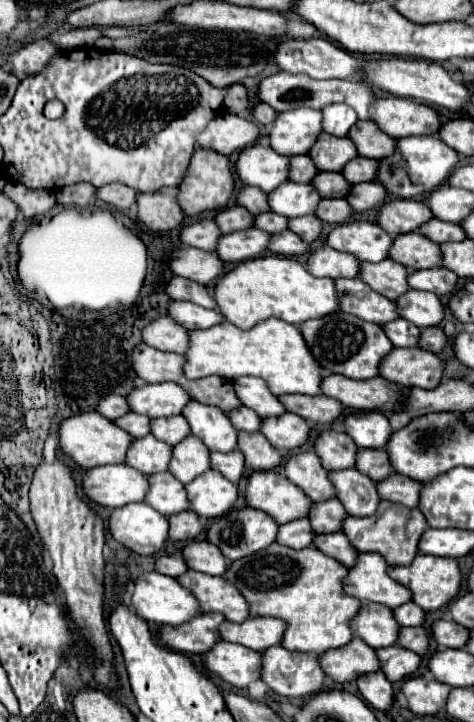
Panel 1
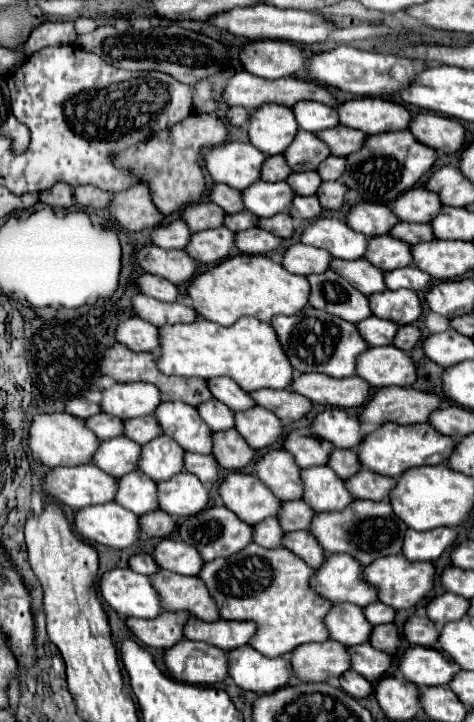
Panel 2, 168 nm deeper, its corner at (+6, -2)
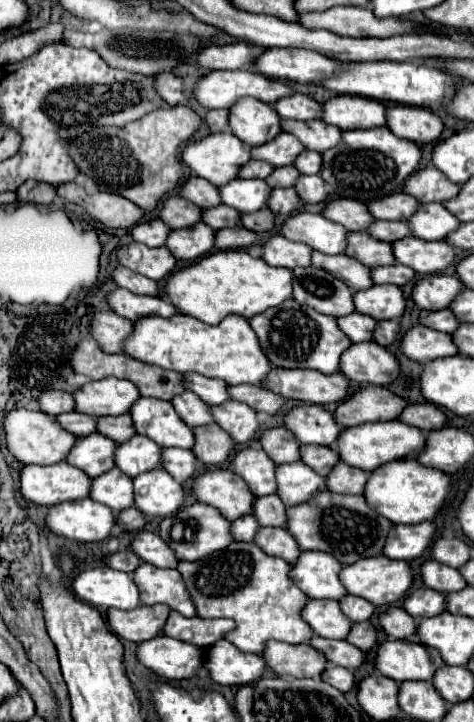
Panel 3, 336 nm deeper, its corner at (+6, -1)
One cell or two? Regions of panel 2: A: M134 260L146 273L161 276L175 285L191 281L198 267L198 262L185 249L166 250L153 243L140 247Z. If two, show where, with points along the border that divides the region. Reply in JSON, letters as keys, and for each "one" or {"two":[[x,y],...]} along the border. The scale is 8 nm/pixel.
{"A":"one"}

